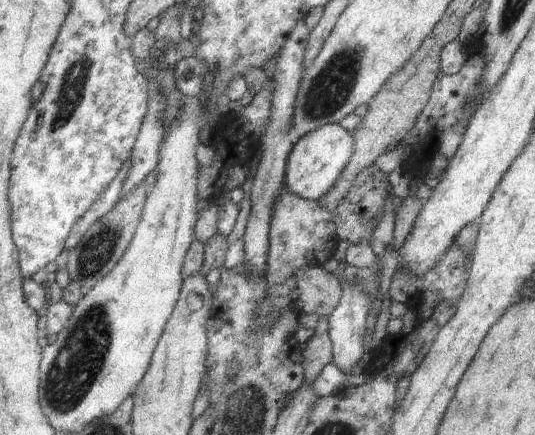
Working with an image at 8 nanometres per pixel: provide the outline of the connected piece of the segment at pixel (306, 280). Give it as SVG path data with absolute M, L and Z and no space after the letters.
M305 265L295 273L300 315L314 313L331 316L343 298L343 280L320 266Z

